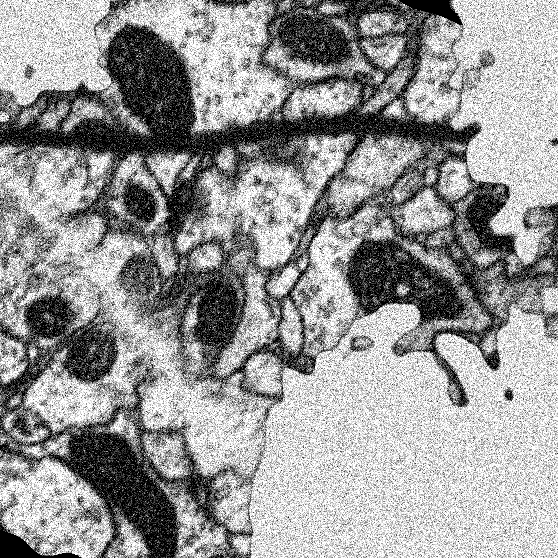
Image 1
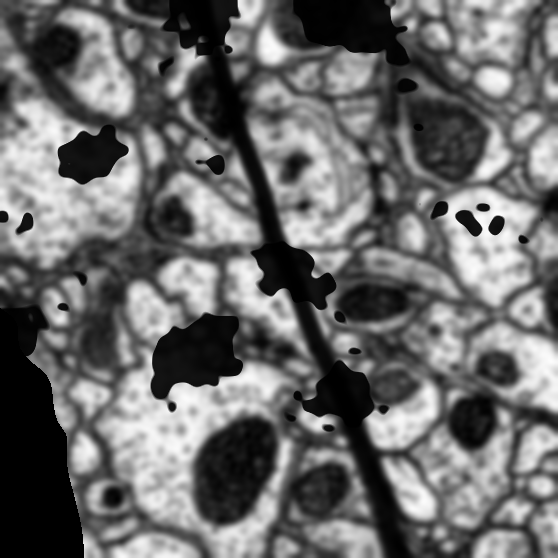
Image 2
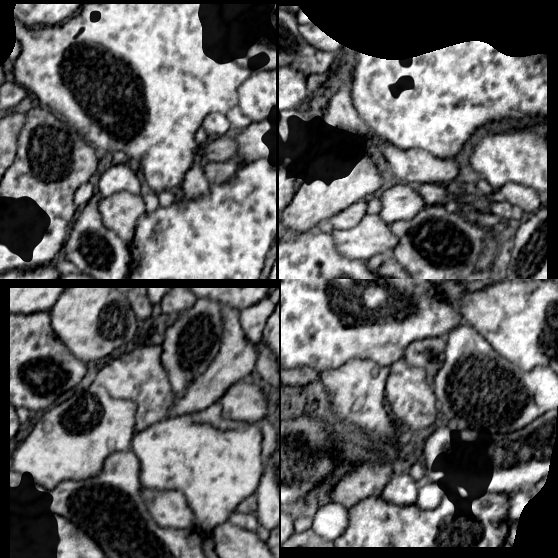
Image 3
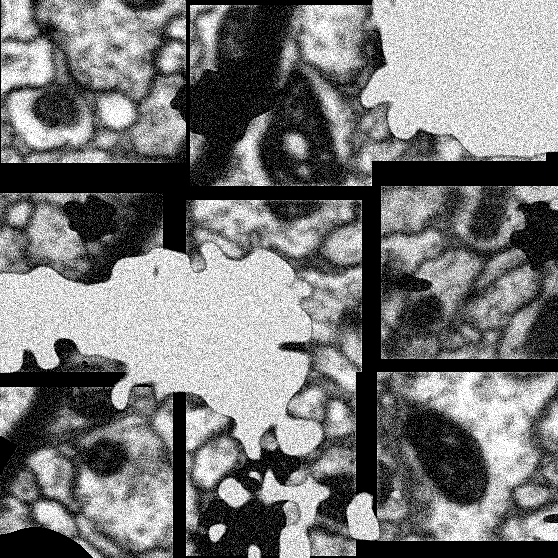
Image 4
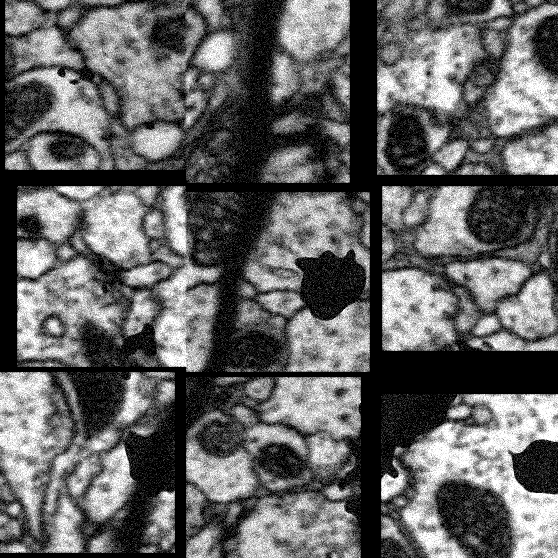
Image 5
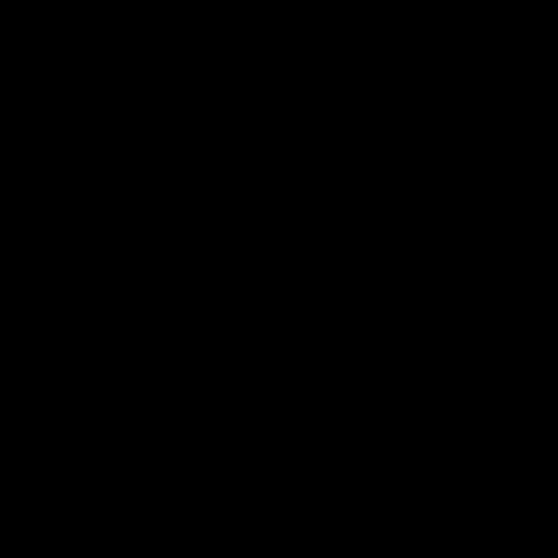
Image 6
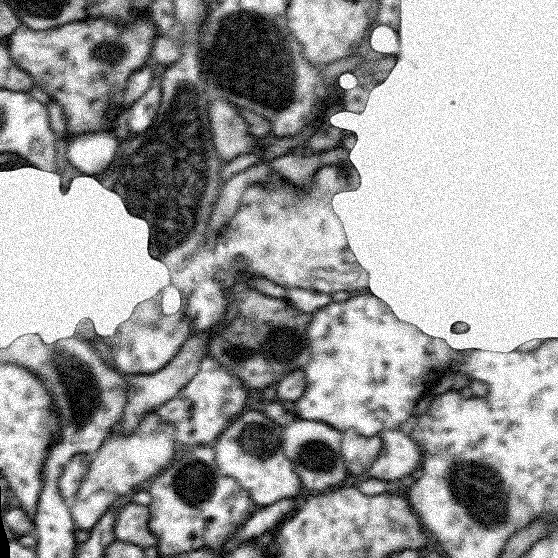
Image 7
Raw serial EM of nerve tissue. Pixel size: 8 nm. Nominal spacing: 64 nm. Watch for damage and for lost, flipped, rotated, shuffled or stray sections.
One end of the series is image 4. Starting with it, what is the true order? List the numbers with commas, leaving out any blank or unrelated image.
4, 1, 3, 2, 5, 7

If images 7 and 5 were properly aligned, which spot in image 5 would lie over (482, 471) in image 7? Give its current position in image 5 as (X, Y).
(479, 498)

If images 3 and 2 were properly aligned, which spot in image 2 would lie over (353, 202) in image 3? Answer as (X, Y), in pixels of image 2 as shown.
(217, 191)

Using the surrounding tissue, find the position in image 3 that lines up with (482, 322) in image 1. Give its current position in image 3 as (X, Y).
(451, 324)

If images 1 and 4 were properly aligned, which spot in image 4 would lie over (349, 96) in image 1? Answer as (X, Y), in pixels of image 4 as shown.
(520, 273)

